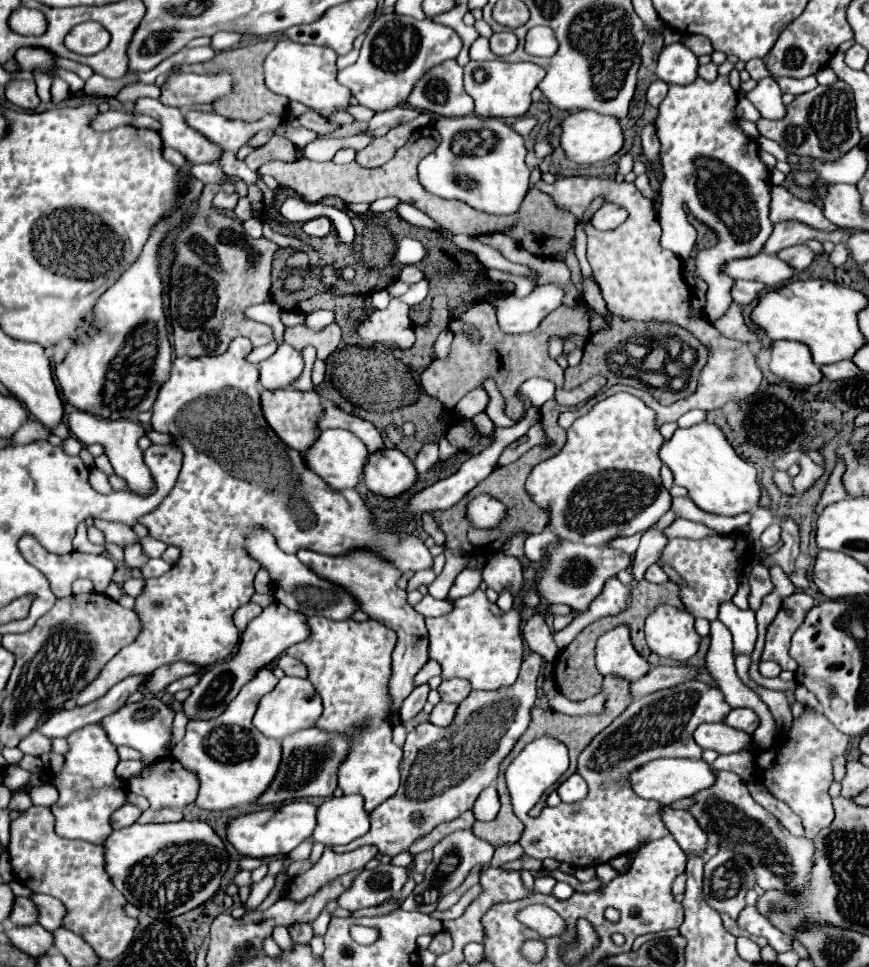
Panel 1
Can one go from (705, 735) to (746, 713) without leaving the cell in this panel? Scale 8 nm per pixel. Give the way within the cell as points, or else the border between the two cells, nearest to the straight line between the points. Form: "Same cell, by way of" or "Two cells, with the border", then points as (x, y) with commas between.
Two cells, with the border (723, 723), (728, 724), (728, 726), (731, 726), (732, 728), (743, 730), (748, 734), (752, 734)

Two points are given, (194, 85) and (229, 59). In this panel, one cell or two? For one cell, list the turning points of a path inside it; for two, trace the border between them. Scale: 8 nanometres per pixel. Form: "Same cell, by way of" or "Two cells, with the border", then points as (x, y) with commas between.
Two cells, with the border (180, 72), (196, 73), (199, 75), (218, 75), (219, 73), (231, 75), (233, 80), (232, 91), (229, 91), (227, 96), (218, 98), (211, 104)

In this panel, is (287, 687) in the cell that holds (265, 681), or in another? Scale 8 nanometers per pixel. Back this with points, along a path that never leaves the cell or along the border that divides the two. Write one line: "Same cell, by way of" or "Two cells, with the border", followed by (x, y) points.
Two cells, with the border (279, 680), (274, 690), (268, 692), (260, 700), (253, 717), (253, 723), (265, 737), (281, 741)

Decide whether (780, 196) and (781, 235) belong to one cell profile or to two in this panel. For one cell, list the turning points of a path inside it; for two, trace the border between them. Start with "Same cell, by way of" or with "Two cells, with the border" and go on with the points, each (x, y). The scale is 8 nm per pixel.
Two cells, with the border (773, 223), (783, 222), (784, 220), (799, 220), (800, 222), (803, 222), (808, 226), (812, 226), (817, 230), (835, 230), (840, 228)

